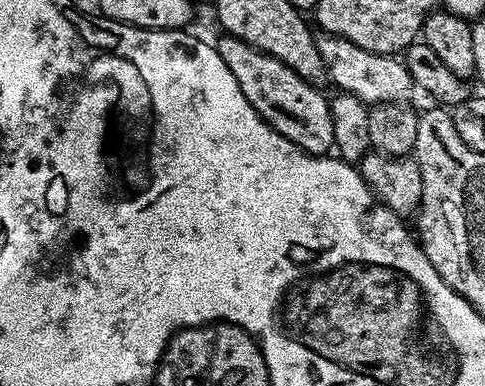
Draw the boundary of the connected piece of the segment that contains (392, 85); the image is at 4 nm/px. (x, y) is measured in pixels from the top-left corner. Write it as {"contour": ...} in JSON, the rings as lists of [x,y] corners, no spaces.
{"contour":[[[319,35],[316,36],[315,42],[317,43],[317,47],[321,51],[321,57],[323,59],[323,63],[325,66],[325,73],[326,76],[329,78],[331,77],[331,81],[344,93],[352,93],[353,95],[357,95],[357,99],[361,99],[364,103],[367,104],[368,107],[373,105],[378,105],[381,101],[402,101],[408,95],[407,92],[412,92],[413,89],[413,82],[411,76],[409,75],[409,71],[407,70],[406,64],[398,56],[389,54],[389,53],[374,53],[373,51],[365,51],[365,47],[357,47],[357,43],[351,43],[349,39],[345,39],[344,37],[332,37],[330,35]]]}

